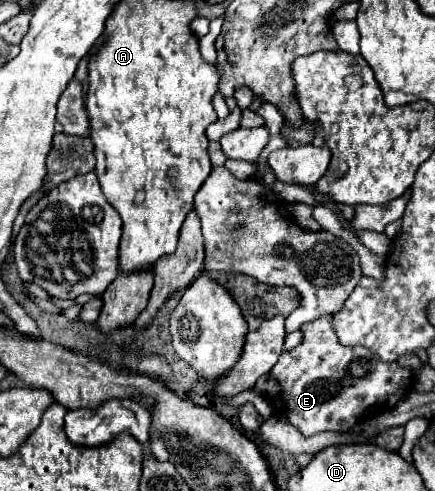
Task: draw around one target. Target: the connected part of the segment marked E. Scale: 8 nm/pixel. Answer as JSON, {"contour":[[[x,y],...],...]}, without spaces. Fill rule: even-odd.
{"contour":[[[331,314],[301,326],[303,340],[297,348],[283,352],[275,368],[261,376],[251,388],[269,389],[277,410],[303,434],[333,430],[347,432],[349,426],[381,410],[393,408],[411,388],[413,374],[397,362],[381,362],[363,346],[341,346],[331,324]]]}

